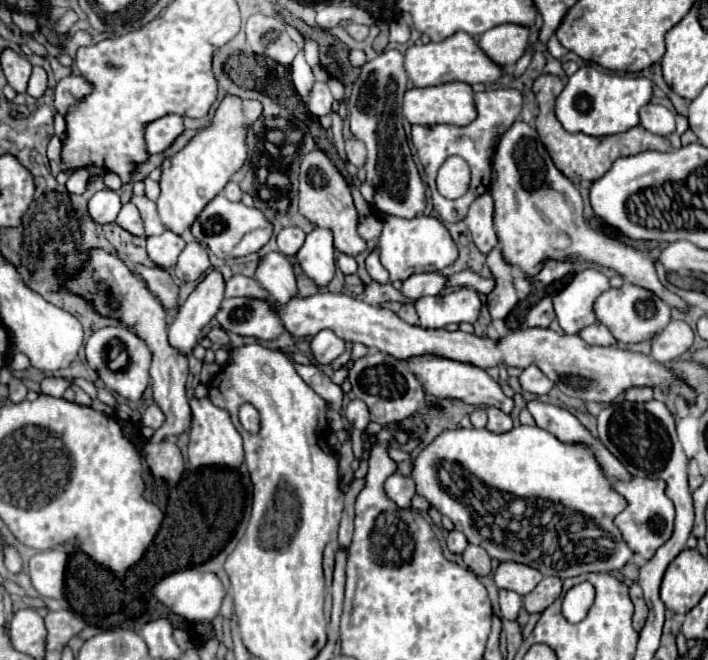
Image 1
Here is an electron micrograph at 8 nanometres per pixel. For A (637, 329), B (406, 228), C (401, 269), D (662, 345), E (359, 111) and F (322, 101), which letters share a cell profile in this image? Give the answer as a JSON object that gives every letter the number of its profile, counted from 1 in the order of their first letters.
{"A":1,"B":2,"C":2,"D":3,"E":4,"F":5}

